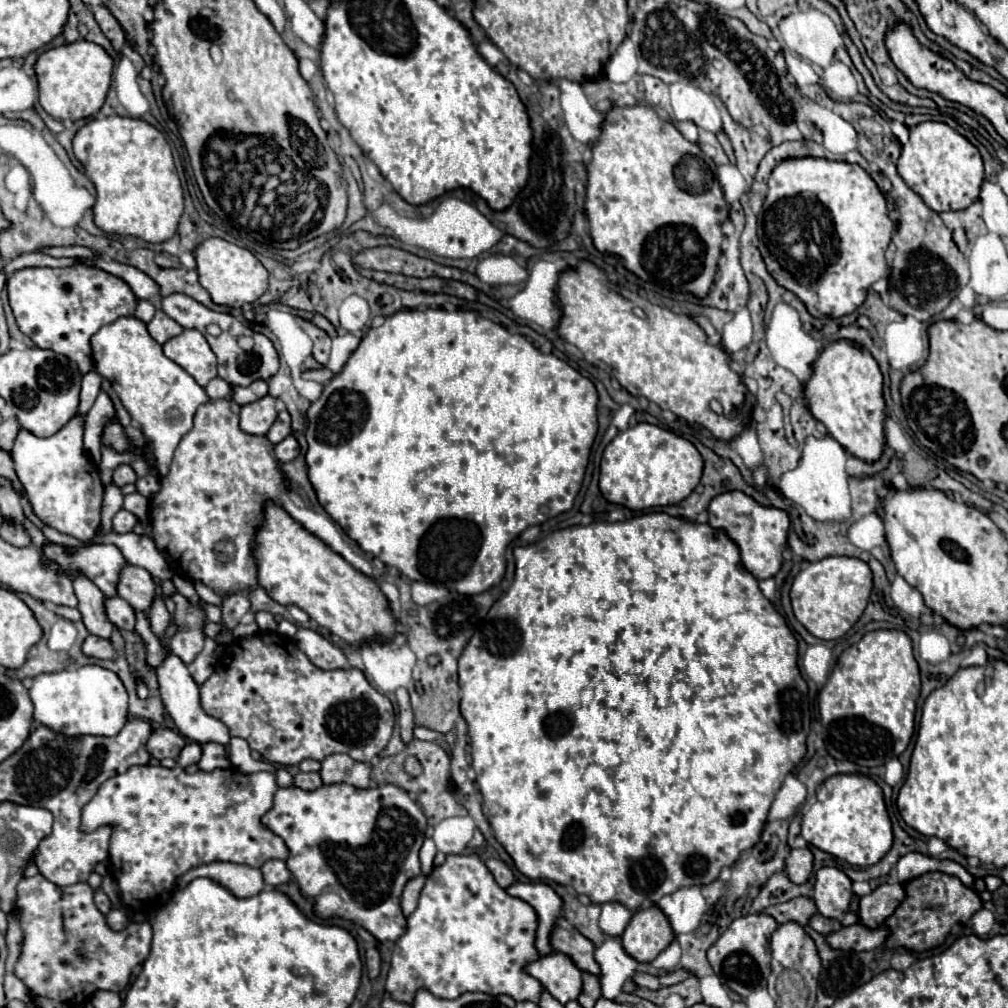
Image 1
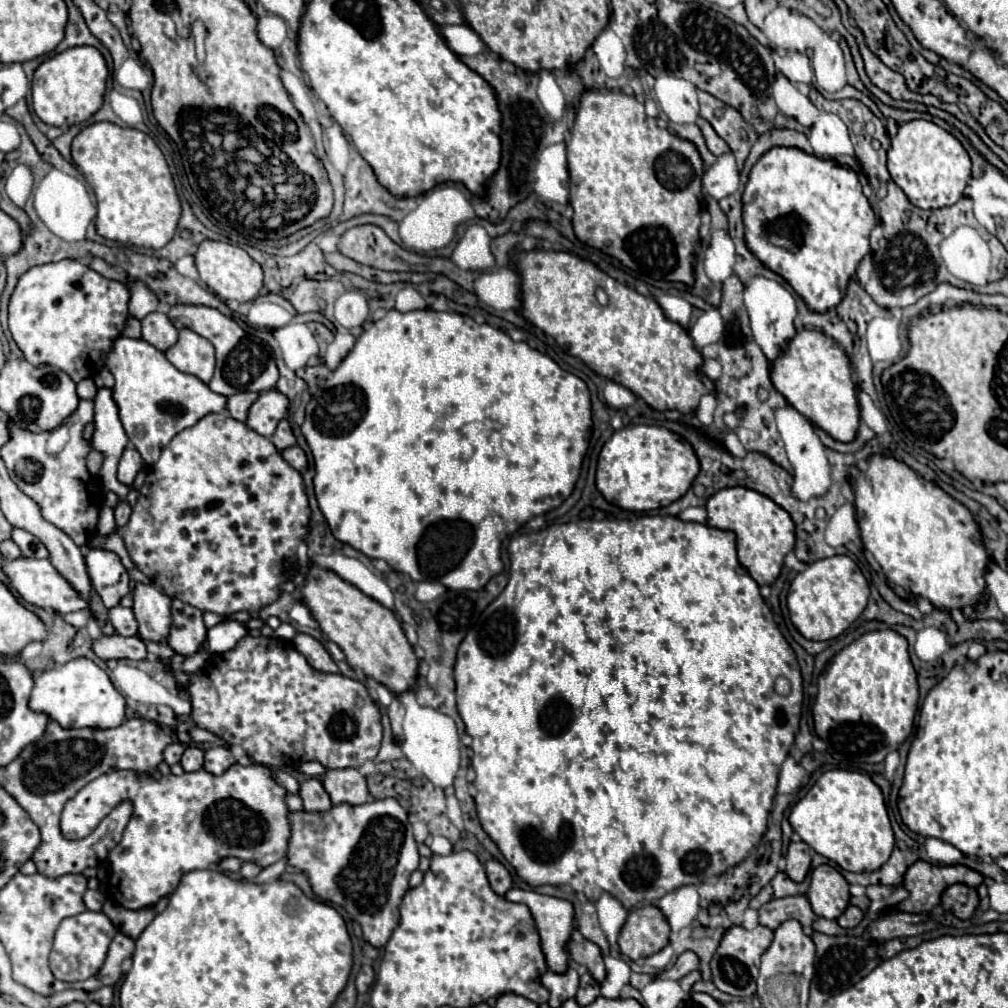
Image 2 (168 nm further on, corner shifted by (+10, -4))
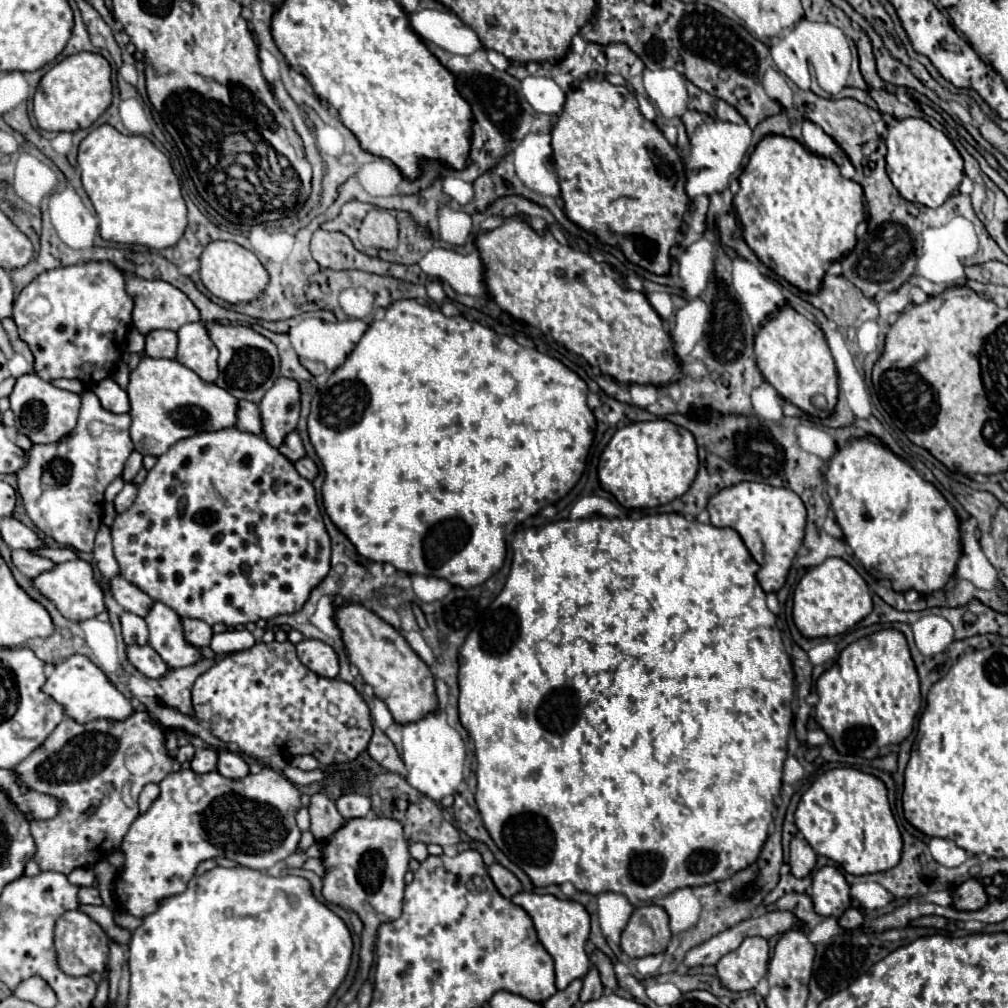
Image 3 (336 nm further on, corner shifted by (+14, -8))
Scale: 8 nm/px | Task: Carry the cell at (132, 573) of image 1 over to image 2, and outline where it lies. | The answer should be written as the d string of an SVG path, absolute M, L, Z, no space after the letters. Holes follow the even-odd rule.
M137 585L133 591L133 613L139 623L139 635L145 641L167 641L171 629L171 597L155 585Z

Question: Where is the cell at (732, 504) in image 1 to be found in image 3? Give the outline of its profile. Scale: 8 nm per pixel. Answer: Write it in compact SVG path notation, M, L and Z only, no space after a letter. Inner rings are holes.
M743 481L713 495L707 503L707 511L711 517L711 525L731 527L741 535L745 547L759 565L757 583L761 585L761 589L765 593L779 591L787 579L791 561L803 543L805 505L801 505L801 499L793 497L789 489Z

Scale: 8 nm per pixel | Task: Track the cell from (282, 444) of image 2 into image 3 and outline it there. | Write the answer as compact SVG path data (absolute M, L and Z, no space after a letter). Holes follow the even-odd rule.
M291 431L291 433L285 437L285 441L283 441L281 447L279 447L279 453L285 455L289 461L297 461L297 459L305 457L305 449L303 449L303 445L301 445L301 439L299 439L297 431Z

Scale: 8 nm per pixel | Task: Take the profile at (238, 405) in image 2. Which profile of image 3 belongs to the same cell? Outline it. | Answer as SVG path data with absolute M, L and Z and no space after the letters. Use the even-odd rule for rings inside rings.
M239 401L237 407L237 429L261 435L261 417L259 417L259 407L251 401Z

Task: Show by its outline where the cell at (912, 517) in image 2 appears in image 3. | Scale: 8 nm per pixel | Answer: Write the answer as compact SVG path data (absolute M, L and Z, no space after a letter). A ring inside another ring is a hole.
M871 439L849 441L845 449L837 451L825 469L825 481L829 485L827 493L831 509L843 529L843 539L873 577L889 581L897 593L915 589L921 595L929 595L945 589L949 579L955 575L961 557L961 521L935 485L921 479L913 467L901 461L883 443Z

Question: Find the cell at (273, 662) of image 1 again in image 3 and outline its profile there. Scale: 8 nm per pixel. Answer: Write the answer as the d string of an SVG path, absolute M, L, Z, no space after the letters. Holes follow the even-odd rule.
M289 641L257 643L251 649L229 653L219 659L209 671L199 675L193 685L193 711L199 721L209 725L209 731L217 739L235 743L241 753L253 759L279 755L287 761L297 755L313 755L321 765L331 767L357 759L363 751L367 751L373 735L369 707L355 687L341 679L327 679L309 671L299 661L295 645ZM351 719L355 719L353 727L347 725Z

